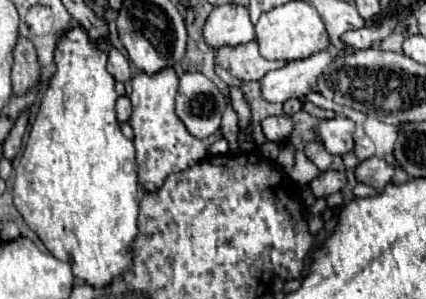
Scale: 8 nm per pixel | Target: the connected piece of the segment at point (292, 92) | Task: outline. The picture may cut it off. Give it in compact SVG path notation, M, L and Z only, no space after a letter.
M319 51L307 59L291 61L283 69L269 71L261 83L261 95L269 103L285 103L287 99L303 99L315 89L315 79L333 61L331 51Z

